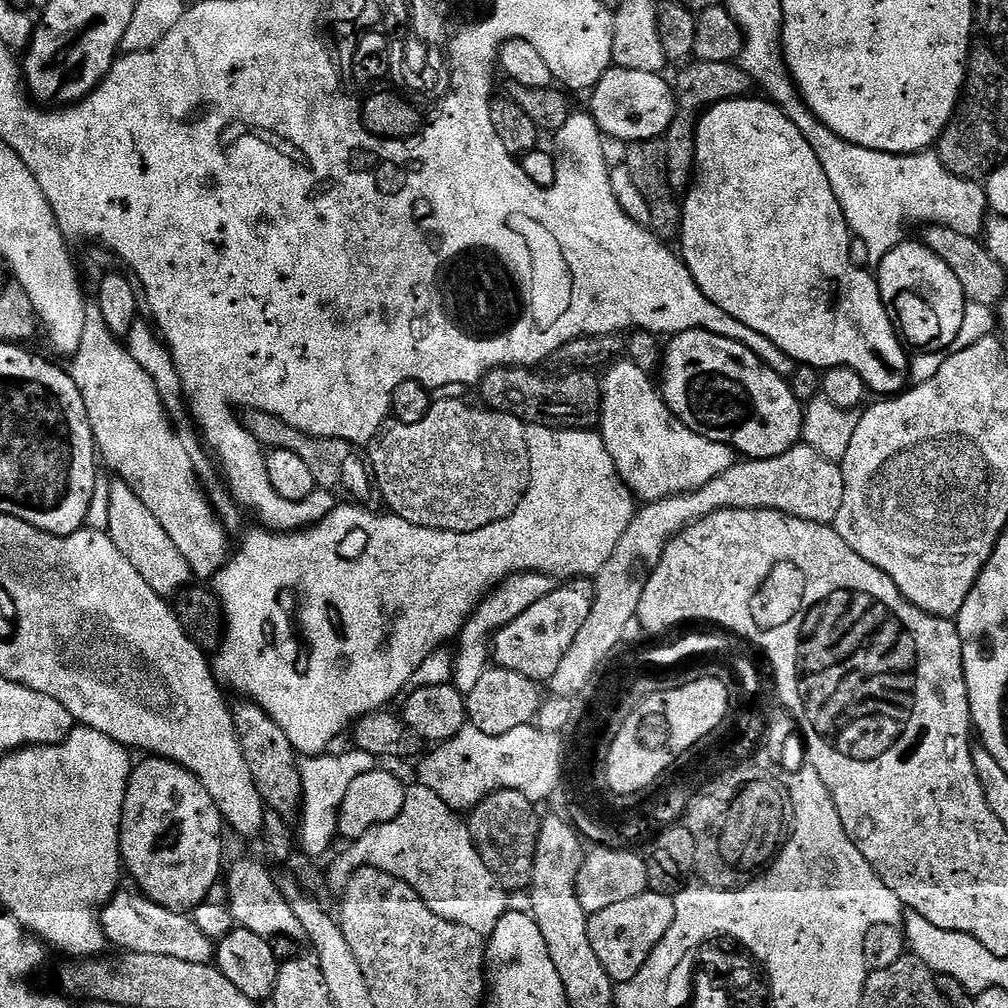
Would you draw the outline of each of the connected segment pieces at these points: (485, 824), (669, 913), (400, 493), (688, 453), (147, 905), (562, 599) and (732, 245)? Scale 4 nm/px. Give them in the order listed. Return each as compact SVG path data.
M498 789L490 793L476 808L467 813L466 823L474 846L496 876L496 881L506 890L527 889L532 883L534 858L538 846L538 834L542 823L536 817L537 805L516 789Z
M649 890L638 894L638 898L625 898L615 906L606 906L606 910L589 915L590 946L598 962L602 962L602 970L606 970L608 977L617 985L630 982L630 978L646 966L646 958L654 954L654 946L666 938L666 930L670 930L674 922L675 905L673 897Z
M464 400L438 401L433 403L430 414L426 414L426 418L422 418L422 422L414 422L413 424L398 422L395 418L389 419L366 446L366 460L370 465L370 475L378 492L380 488L381 498L388 503L387 511L391 515L423 528L446 530L447 532L473 532L474 530L482 530L482 526L490 526L494 522L514 514L514 510L522 502L530 482L530 450L526 446L528 428L523 420L519 420L517 416L511 416L509 412L494 412L484 406L471 408L468 404L470 403Z
M621 358L603 373L600 385L598 431L606 442L606 450L610 450L610 458L614 458L622 482L640 502L698 490L706 482L714 482L718 474L726 474L738 460L729 444L714 442L683 424L668 409L661 389L657 385L655 388L652 380L649 373L638 370L631 360Z
M117 891L116 895L99 909L100 925L109 945L121 948L121 953L137 952L166 958L178 958L181 962L213 963L216 944L207 937L189 915L166 910L139 891Z
M572 578L561 583L542 602L534 602L526 614L514 618L514 622L497 630L492 642L491 659L506 670L514 670L526 678L537 682L551 681L554 670L562 663L562 657L578 630L590 618L590 606L594 602L595 583L588 578Z
M752 98L723 100L721 104L711 105L701 111L700 119L696 122L696 166L694 169L694 179L682 200L682 219L680 221L680 234L678 237L678 243L680 243L681 248L679 248L679 251L682 253L684 264L690 270L690 274L694 278L696 285L702 290L702 294L706 294L706 298L710 298L710 302L714 302L714 306L726 310L726 314L730 314L730 318L738 318L738 322L742 322L742 326L750 326L750 330L758 330L758 334L770 338L770 342L774 342L774 346L778 346L778 350L782 350L785 356L790 357L791 360L795 360L797 365L808 364L811 368L817 370L849 368L850 370L854 370L854 374L858 374L858 378L862 378L864 387L869 393L877 392L875 395L880 398L887 398L905 391L906 385L910 380L909 349L902 343L895 326L892 325L890 314L882 302L882 294L880 293L880 285L877 277L873 273L871 276L871 271L854 266L854 262L850 258L850 242L854 237L848 231L848 223L842 214L842 206L838 206L838 198L834 198L834 189L830 187L830 178L826 178L826 170L822 170L822 162L818 162L818 154L814 154L814 150L810 150L810 142L806 142L806 138L802 138L798 126L794 126L794 122L790 122L790 118L786 118L786 114L777 104L772 103L767 98L759 98L760 100L748 99Z

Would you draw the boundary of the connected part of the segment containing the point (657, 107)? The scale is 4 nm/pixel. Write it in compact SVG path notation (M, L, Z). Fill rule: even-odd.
M615 66L608 69L606 74L591 89L592 112L591 119L596 121L601 133L605 137L617 136L623 142L635 142L637 140L658 140L667 133L672 119L676 117L676 94L671 83L664 81L663 75L647 72L646 70L626 70Z

